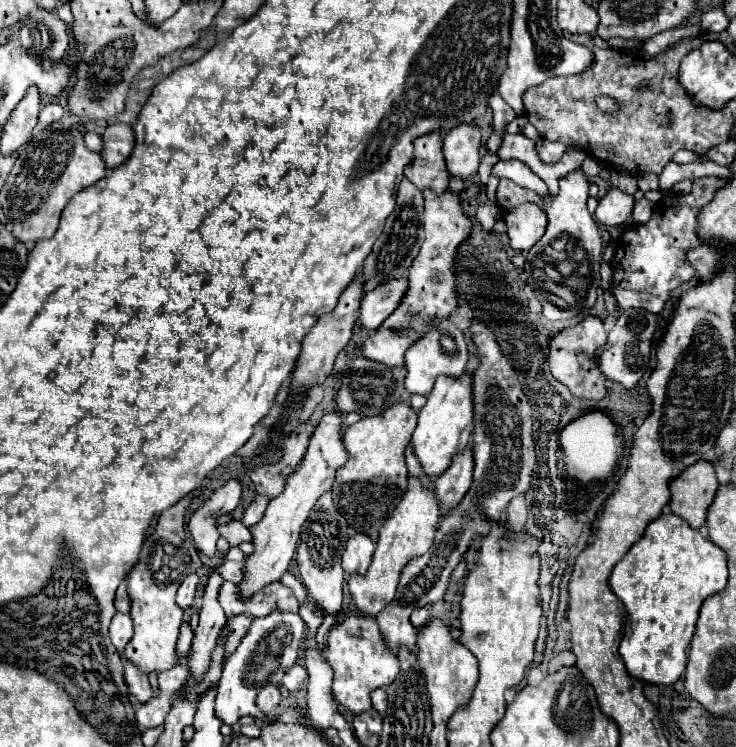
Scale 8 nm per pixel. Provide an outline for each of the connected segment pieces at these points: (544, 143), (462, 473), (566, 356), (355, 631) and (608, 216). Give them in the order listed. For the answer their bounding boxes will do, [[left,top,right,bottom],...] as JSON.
[[536,138,566,164],[434,446,472,518],[548,316,606,400],[326,614,398,714],[594,190,634,228]]

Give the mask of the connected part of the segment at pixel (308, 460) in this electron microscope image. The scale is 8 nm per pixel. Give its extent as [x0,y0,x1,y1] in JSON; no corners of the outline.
[236,412,348,602]

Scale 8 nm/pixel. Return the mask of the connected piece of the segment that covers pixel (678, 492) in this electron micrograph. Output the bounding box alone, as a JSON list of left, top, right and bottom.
[670,460,718,528]

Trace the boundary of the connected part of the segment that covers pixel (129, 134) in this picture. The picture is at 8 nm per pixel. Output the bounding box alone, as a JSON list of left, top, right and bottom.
[100,122,134,170]

